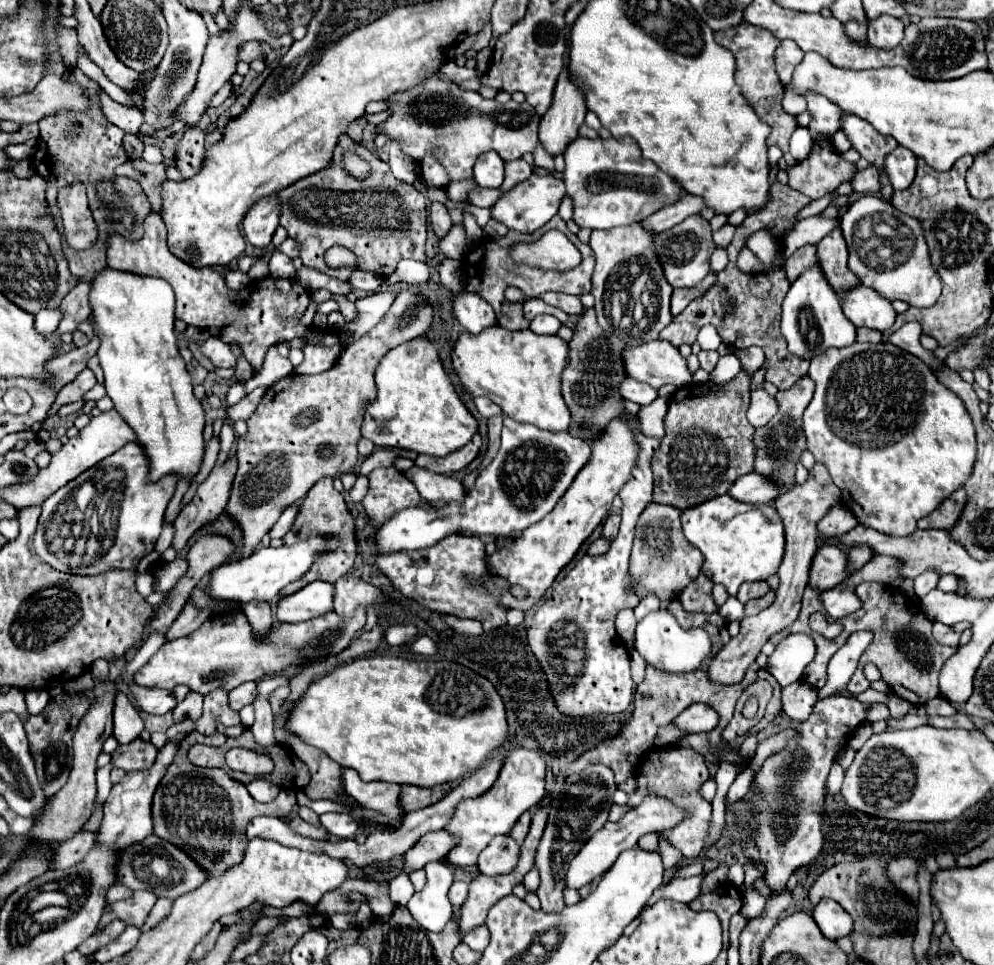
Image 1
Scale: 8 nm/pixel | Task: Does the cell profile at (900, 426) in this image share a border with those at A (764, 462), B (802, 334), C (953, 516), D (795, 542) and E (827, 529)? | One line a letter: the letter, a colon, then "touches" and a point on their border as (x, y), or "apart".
A: touches (806, 407)
B: touches (832, 347)
C: touches (938, 506)
D: touches (831, 478)
E: touches (850, 511)

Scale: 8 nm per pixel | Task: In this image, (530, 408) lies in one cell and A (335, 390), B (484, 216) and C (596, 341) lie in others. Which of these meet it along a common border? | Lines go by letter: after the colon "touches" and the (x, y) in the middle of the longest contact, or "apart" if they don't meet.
A: apart
B: apart
C: touches (562, 388)

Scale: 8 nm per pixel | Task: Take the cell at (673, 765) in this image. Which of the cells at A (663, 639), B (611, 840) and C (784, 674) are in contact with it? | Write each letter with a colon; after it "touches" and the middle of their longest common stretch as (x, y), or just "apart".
A: apart
B: touches (665, 799)
C: apart

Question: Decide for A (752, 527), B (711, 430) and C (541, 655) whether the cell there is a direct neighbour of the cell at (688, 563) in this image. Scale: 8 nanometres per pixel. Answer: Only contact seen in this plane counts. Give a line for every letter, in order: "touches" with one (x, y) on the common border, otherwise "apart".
A: touches (690, 541)
B: touches (667, 504)
C: touches (631, 551)

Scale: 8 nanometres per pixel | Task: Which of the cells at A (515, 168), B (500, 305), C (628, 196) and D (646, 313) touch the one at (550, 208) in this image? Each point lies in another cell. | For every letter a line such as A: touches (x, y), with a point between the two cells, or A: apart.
A: touches (519, 182)
B: touches (536, 230)
C: touches (564, 183)
D: apart

